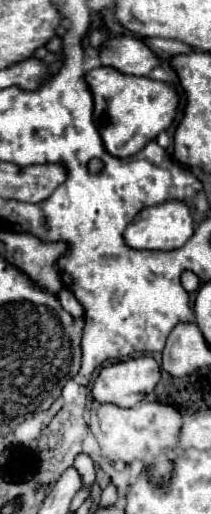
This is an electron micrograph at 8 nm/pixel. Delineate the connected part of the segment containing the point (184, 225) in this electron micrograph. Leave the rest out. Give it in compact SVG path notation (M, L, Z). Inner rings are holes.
M168 201L164 205L142 209L136 219L126 227L124 241L132 249L152 249L152 251L172 251L182 247L194 233L192 227L192 213L188 205L180 201Z

